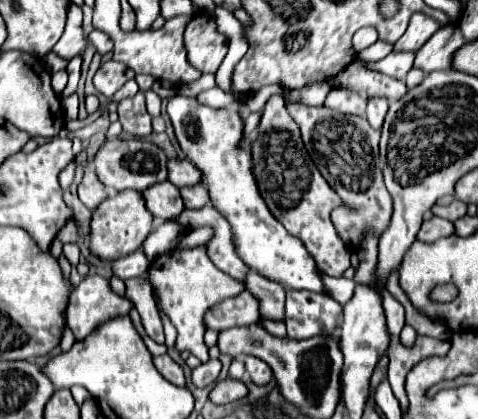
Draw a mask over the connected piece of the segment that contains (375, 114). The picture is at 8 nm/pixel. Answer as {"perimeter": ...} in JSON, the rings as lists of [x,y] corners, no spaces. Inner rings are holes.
{"perimeter":[[[384,98],[368,100],[368,108],[366,108],[366,120],[370,122],[370,126],[372,126],[374,130],[380,130],[380,128],[382,128],[386,112],[388,112],[388,100],[384,100]]]}

